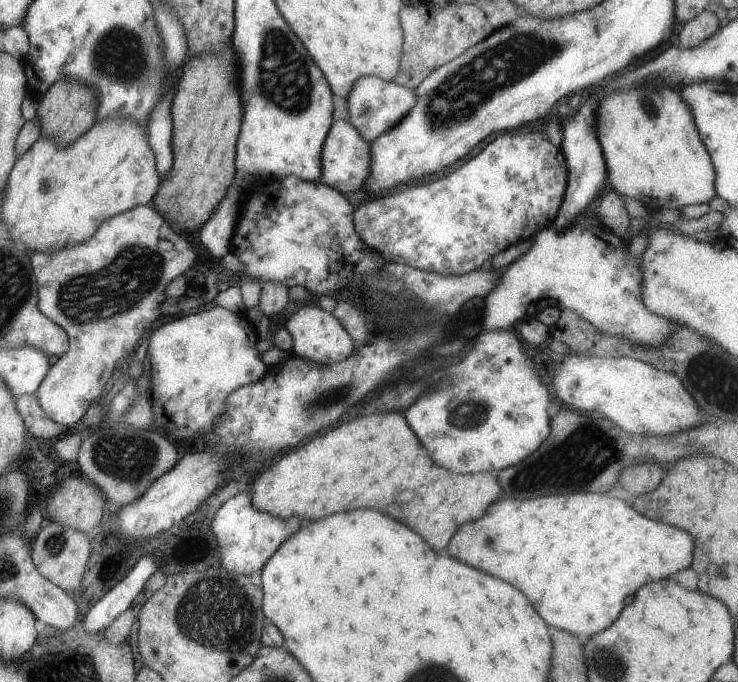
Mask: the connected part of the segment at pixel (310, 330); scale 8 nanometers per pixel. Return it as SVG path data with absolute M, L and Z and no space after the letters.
M313 304L299 306L299 310L295 310L287 318L285 328L292 338L291 354L315 364L330 365L345 360L356 346L356 343L351 341L349 334L330 312L324 311Z

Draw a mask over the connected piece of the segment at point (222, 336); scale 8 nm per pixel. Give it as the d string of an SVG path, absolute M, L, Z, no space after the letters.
M217 305L198 309L196 313L187 316L164 318L146 333L151 385L148 397L161 404L163 416L171 422L169 426L163 426L163 430L167 430L171 438L183 440L201 437L220 421L227 395L231 391L263 378L269 366L261 361L261 354L255 349L257 335L244 312L233 314Z

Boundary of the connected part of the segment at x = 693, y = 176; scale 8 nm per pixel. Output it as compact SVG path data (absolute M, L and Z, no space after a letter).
M648 86L631 88L623 92L612 92L598 102L594 127L610 177L611 190L621 196L639 200L648 213L660 208L679 210L688 204L707 203L716 195L714 189L714 168L701 142L693 115L687 103L680 97L680 88Z

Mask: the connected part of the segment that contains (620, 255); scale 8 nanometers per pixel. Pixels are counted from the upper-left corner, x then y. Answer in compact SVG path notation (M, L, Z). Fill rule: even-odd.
M578 218L570 227L562 231L556 231L551 224L545 226L543 230L539 229L525 240L529 243L529 248L508 264L508 267L498 276L492 290L485 293L482 298L484 305L481 312L481 324L483 328L503 331L517 320L523 322L531 319L545 306L575 311L598 331L623 337L638 345L656 347L661 344L664 338L679 326L651 314L643 306L639 296L639 284L641 284L639 272L635 268L635 262L625 254L627 248L622 248L621 240L611 230L598 224L597 227L589 227L589 224Z

